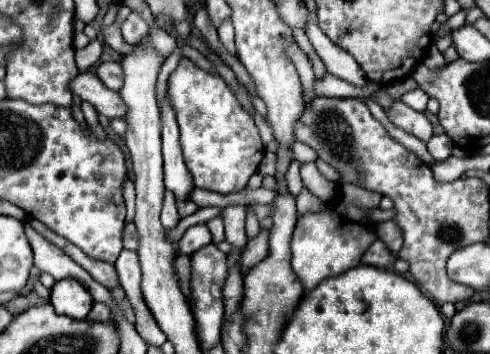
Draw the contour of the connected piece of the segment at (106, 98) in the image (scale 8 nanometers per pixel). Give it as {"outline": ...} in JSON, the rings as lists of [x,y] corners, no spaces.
{"outline":[[[80,72],[72,82],[70,90],[78,94],[82,100],[88,100],[98,114],[106,118],[124,118],[128,114],[128,106],[124,106],[124,100],[118,92],[106,88],[102,80],[94,72]]]}

